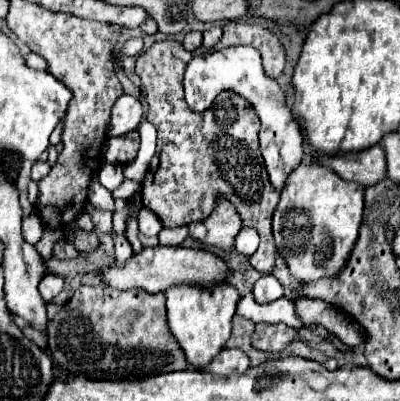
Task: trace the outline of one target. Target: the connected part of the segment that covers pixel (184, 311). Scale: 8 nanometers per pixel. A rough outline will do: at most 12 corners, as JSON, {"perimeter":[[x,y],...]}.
{"perimeter":[[170,286],[170,332],[200,370],[232,332],[238,290]]}

